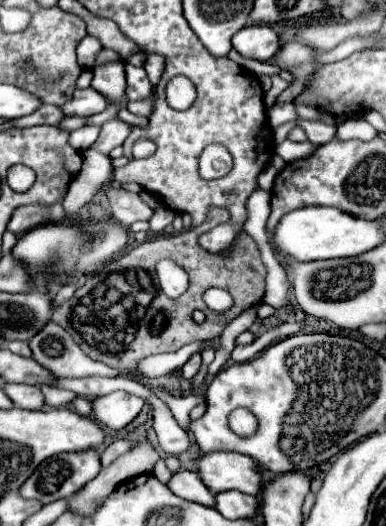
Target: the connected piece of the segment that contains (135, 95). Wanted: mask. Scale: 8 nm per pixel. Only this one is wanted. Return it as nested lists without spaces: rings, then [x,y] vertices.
[[[125,63],[125,73],[127,73],[127,99],[129,101],[147,99],[151,93],[151,83],[145,75],[145,69]]]

